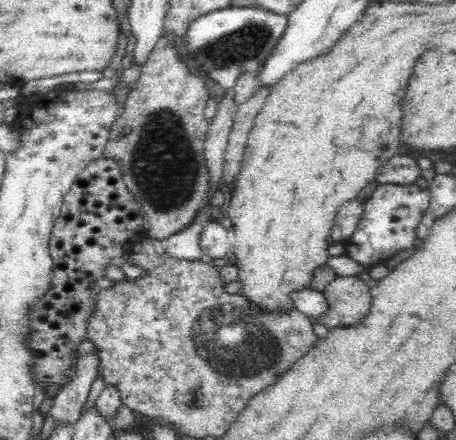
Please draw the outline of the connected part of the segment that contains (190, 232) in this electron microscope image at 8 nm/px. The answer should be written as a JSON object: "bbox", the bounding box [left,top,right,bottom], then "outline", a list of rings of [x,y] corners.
{"bbox":[162,211,209,261],"outline":[[[201,211],[200,215],[197,215],[187,228],[162,241],[165,253],[177,260],[194,261],[200,259],[203,256],[203,251],[199,247],[199,234],[201,234],[204,224],[209,220],[209,211]]]}

